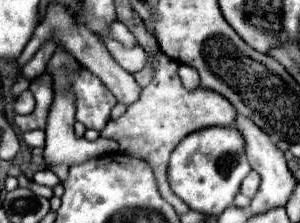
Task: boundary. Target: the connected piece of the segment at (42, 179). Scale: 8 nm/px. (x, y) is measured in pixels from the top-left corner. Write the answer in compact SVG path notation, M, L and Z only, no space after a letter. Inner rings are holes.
M47 168L47 170L39 170L39 172L35 172L33 180L35 180L37 184L45 184L45 186L49 186L49 188L61 184L61 180L59 180L59 178L49 170L49 168Z

